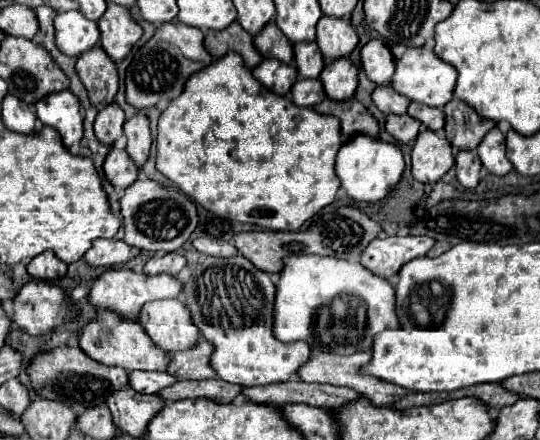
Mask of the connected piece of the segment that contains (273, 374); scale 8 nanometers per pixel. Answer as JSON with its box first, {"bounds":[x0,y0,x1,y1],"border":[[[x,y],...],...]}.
{"bounds":[183,256,311,386],"border":[[[207,256],[193,268],[193,276],[183,286],[183,302],[201,334],[215,344],[211,358],[217,376],[241,386],[267,386],[297,378],[299,368],[311,358],[307,342],[279,342],[273,336],[277,288],[269,274],[255,268],[245,256]]]}

